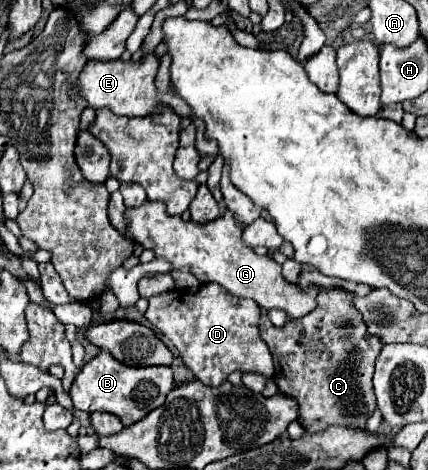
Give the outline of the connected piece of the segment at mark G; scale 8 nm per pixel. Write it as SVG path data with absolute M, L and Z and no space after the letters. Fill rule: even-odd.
M146 200L140 208L128 208L126 218L130 220L130 232L140 246L170 260L174 270L190 266L192 274L204 284L216 282L234 296L254 300L264 310L280 308L286 312L288 320L302 318L316 306L320 286L308 286L302 290L298 284L286 282L280 272L280 264L276 264L270 256L254 254L254 250L242 242L244 226L236 222L230 210L212 222L196 224L192 220L184 222L180 216L170 216L166 212L166 204L162 202Z

